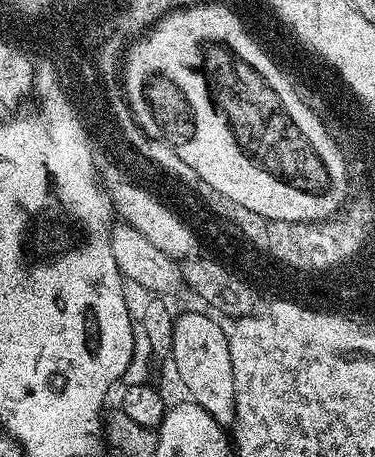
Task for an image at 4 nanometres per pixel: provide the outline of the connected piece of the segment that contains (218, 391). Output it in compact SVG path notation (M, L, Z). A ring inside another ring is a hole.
M185 314L176 319L173 324L173 353L171 361L185 385L185 390L192 401L201 405L221 427L232 427L235 416L235 376L231 374L231 352L229 351L229 336L226 327L216 322L216 317L208 318L205 314Z

